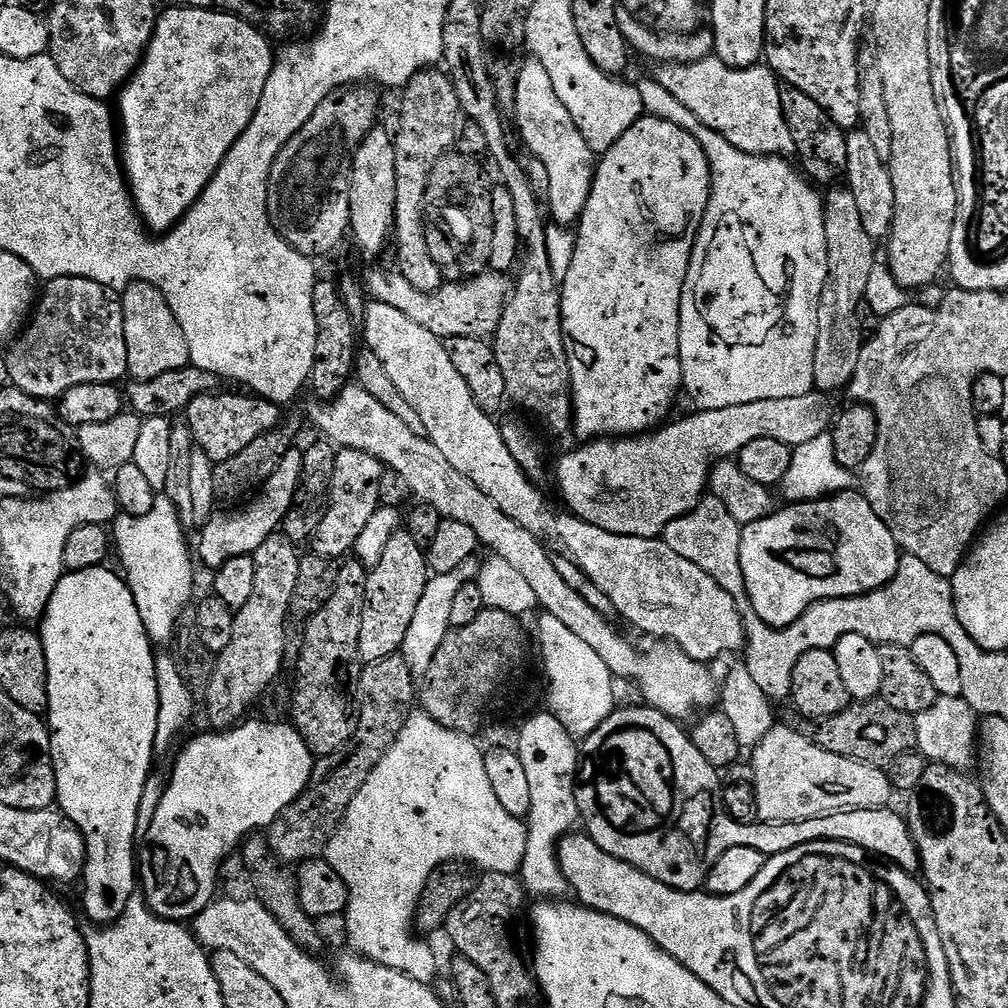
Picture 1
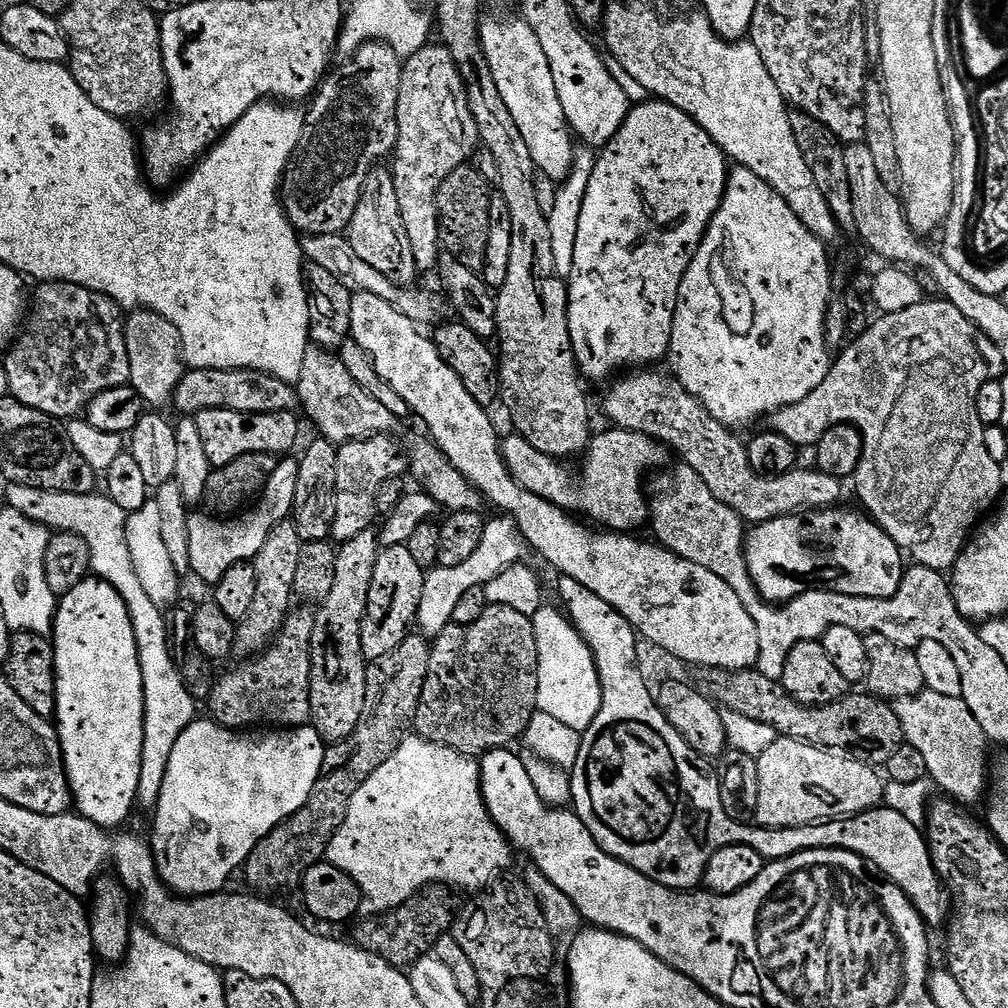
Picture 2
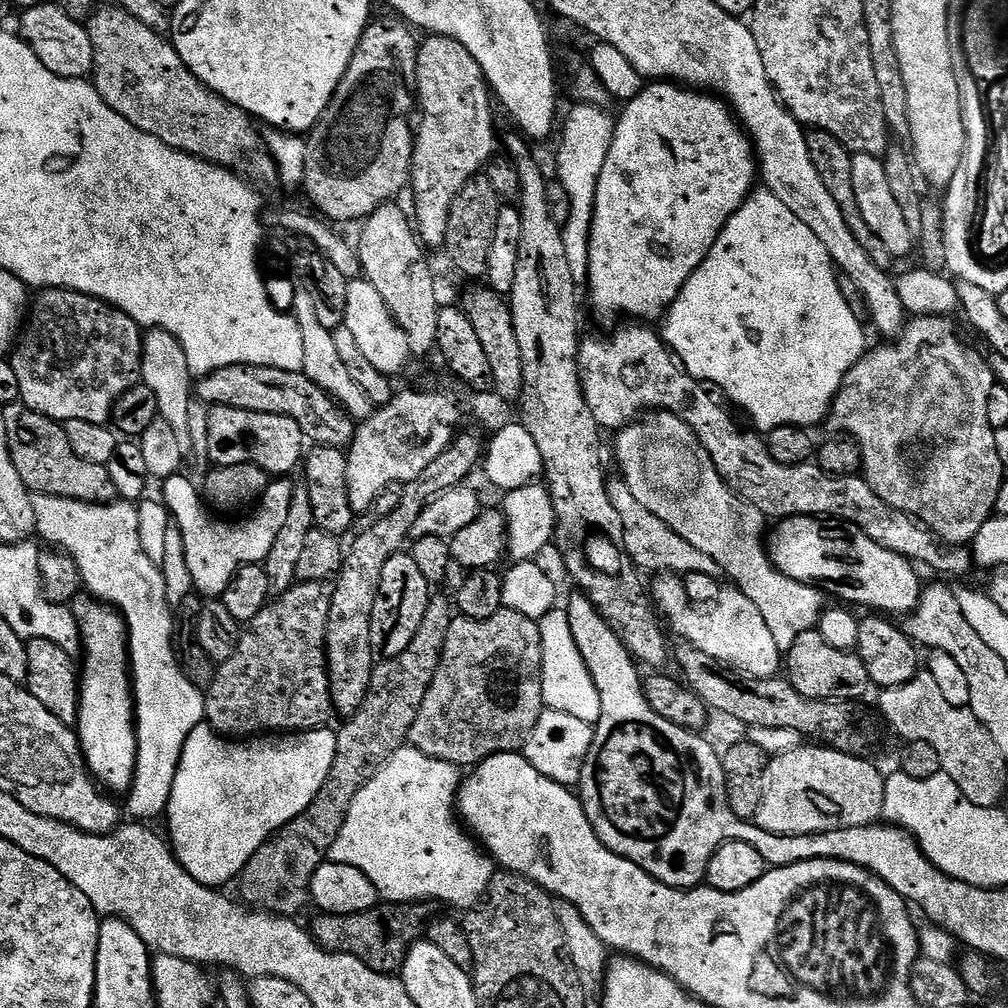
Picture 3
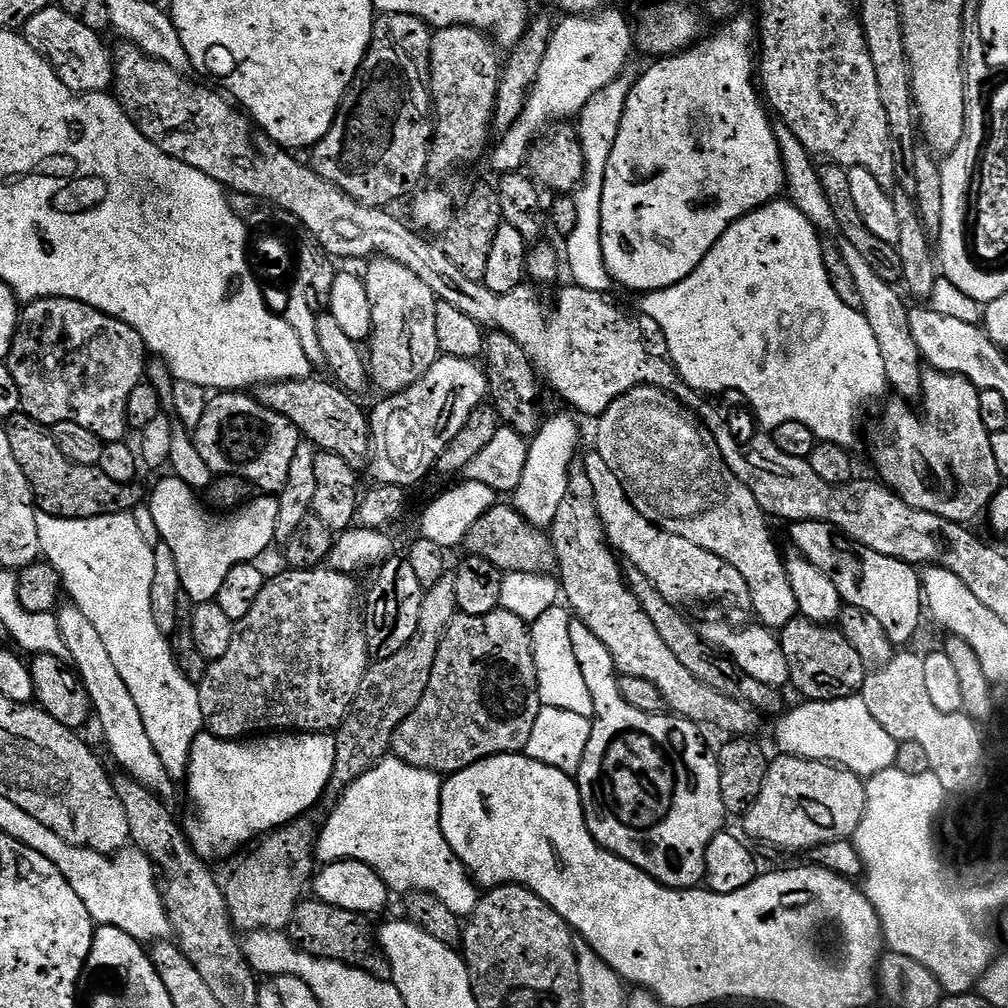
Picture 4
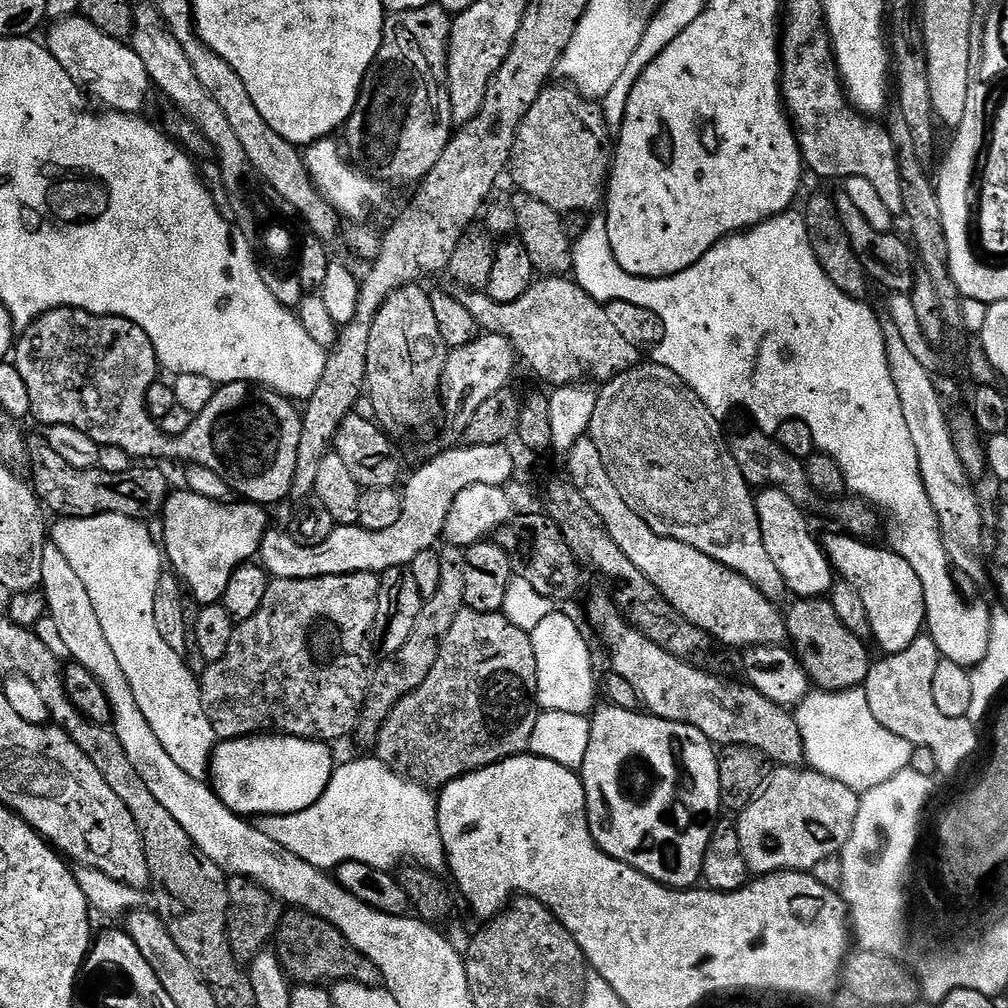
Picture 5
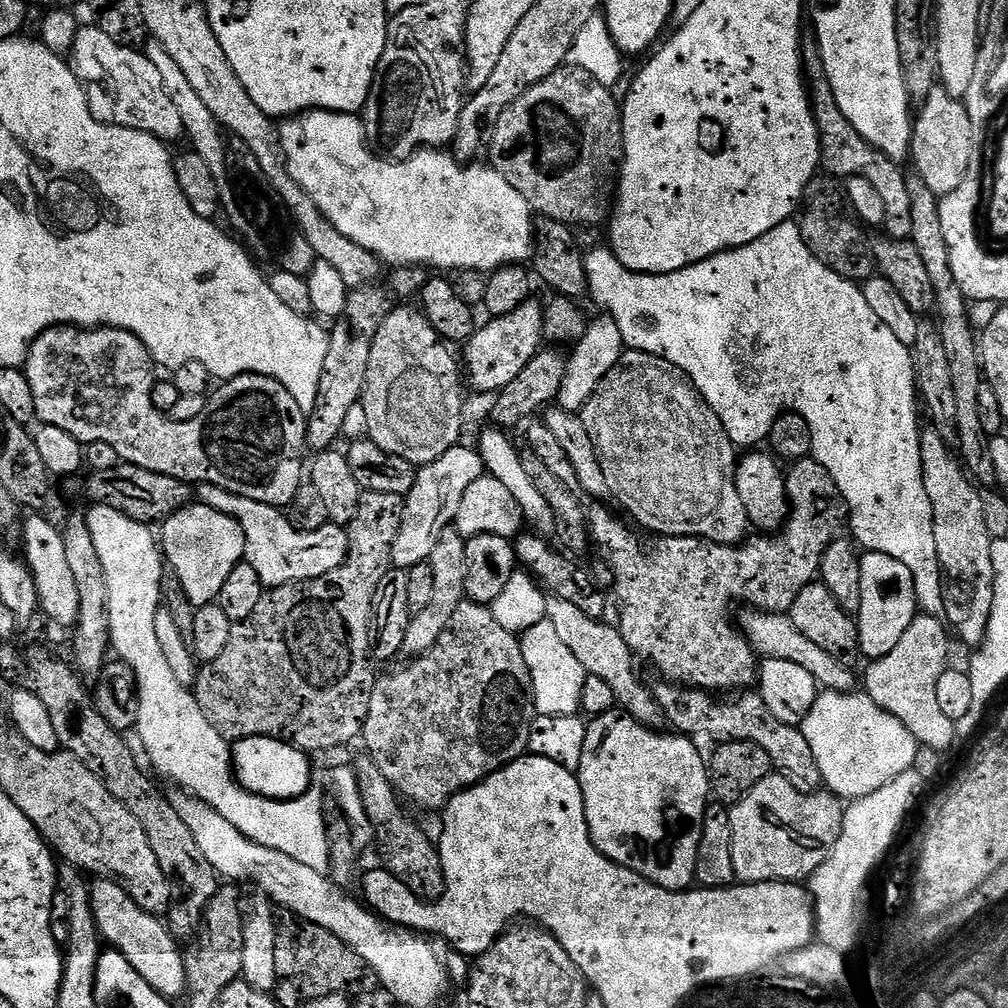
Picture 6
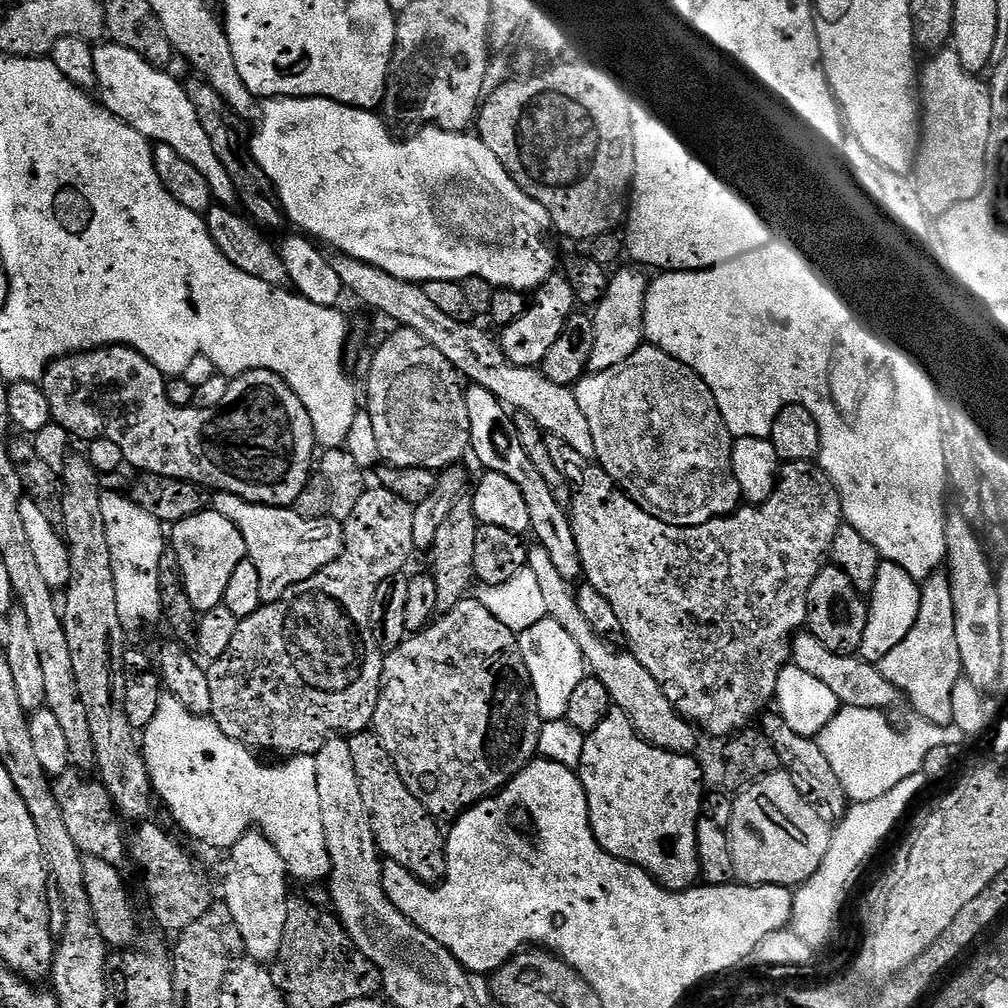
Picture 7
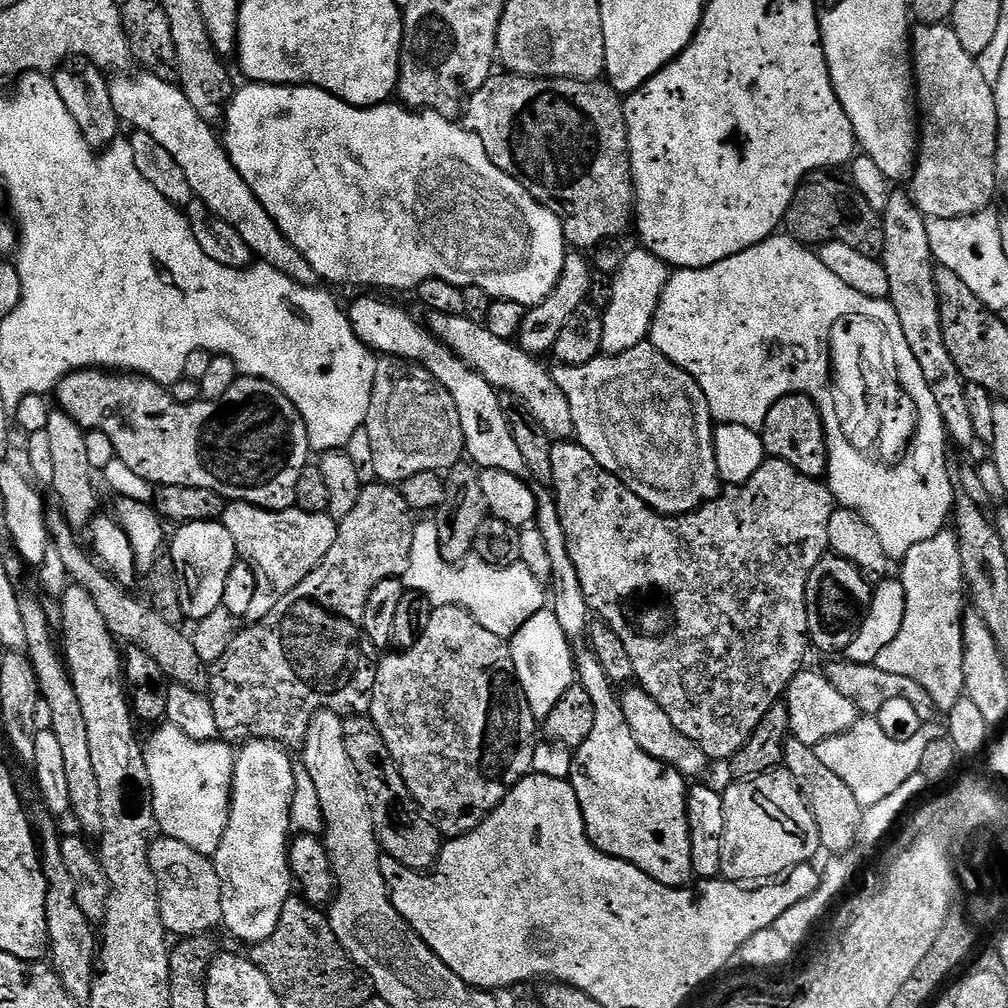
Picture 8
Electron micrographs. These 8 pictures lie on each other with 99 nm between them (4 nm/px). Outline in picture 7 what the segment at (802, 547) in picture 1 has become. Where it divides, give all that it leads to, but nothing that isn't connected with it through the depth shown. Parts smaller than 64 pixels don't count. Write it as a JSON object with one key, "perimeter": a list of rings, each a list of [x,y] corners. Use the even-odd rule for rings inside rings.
{"perimeter":[[[889,560],[880,563],[868,600],[868,621],[862,634],[862,646],[858,653],[860,659],[879,665],[880,660],[886,658],[886,654],[890,654],[890,650],[894,650],[894,646],[898,646],[898,642],[906,638],[906,634],[910,634],[918,618],[920,589],[921,585],[910,578],[910,574],[902,570],[902,566]]]}

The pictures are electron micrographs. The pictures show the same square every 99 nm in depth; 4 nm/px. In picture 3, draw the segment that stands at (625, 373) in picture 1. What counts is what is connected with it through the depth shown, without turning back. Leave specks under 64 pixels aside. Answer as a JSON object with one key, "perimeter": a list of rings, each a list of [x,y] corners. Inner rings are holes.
{"perimeter":[[[652,82],[640,91],[632,100],[623,105],[624,113],[615,121],[612,144],[606,154],[605,165],[596,183],[596,201],[590,213],[588,229],[588,296],[592,304],[600,312],[625,312],[628,316],[641,316],[641,321],[648,322],[651,316],[659,317],[680,293],[680,287],[694,274],[694,270],[702,263],[712,248],[712,243],[720,236],[724,224],[736,213],[740,205],[753,191],[752,179],[758,176],[758,165],[753,159],[754,149],[746,137],[746,133],[738,123],[723,99],[700,90],[693,90],[675,82]]]}

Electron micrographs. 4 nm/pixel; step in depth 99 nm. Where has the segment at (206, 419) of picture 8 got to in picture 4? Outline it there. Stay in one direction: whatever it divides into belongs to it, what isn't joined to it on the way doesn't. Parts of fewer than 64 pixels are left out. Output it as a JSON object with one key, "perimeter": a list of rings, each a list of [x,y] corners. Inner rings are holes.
{"perimeter":[[[42,298],[23,305],[20,313],[20,323],[16,329],[16,337],[12,339],[12,349],[6,363],[10,374],[14,374],[14,382],[18,382],[20,406],[23,415],[34,418],[39,424],[45,426],[61,424],[62,422],[74,422],[78,426],[90,430],[90,434],[98,434],[98,438],[104,441],[105,444],[119,444],[127,437],[124,435],[129,435],[130,432],[128,426],[128,403],[134,387],[134,379],[132,380],[132,352],[143,353],[144,351],[144,340],[126,322],[116,320],[113,316],[107,316],[106,313],[99,312],[94,306],[83,304],[77,300],[71,300],[70,298]],[[224,390],[213,395],[202,415],[201,424],[194,431],[198,454],[202,454],[213,474],[240,476],[264,494],[282,492],[290,472],[290,462],[301,441],[299,430],[282,418],[282,414],[263,408],[255,395],[240,390]]]}

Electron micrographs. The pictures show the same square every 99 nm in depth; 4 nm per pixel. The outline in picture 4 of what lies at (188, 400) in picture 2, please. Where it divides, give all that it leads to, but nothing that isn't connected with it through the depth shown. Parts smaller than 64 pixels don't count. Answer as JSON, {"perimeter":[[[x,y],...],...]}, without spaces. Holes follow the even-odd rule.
{"perimeter":[[[309,378],[306,380],[279,380],[273,384],[262,384],[255,389],[254,395],[263,406],[282,414],[295,426],[305,441],[315,445],[320,452],[338,454],[353,466],[369,459],[372,451],[372,425],[367,411],[363,412],[349,393],[335,383]]]}

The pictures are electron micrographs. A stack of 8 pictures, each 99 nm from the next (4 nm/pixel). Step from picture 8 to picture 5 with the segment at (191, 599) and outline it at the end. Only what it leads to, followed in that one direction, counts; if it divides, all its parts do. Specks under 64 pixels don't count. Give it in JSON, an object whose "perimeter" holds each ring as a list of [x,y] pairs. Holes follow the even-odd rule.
{"perimeter":[[[187,490],[173,491],[164,503],[162,521],[164,520],[164,540],[162,552],[172,563],[171,571],[186,585],[187,591],[197,600],[197,605],[218,604],[223,601],[226,582],[230,582],[230,574],[240,564],[249,563],[259,553],[260,543],[265,532],[269,531],[268,516],[263,507],[251,502],[225,502],[211,500],[202,494],[194,494]]]}

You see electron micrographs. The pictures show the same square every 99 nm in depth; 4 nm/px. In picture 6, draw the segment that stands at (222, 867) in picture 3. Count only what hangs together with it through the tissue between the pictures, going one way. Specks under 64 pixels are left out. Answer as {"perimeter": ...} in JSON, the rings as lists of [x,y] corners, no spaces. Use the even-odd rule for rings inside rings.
{"perimeter":[[[259,736],[235,741],[231,745],[232,767],[236,781],[247,792],[265,796],[271,800],[293,800],[313,787],[312,764],[309,753],[292,744],[274,738]]]}

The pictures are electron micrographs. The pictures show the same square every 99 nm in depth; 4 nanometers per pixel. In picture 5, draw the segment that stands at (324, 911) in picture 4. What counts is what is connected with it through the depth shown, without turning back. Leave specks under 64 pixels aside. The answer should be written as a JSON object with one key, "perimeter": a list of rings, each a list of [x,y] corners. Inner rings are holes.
{"perimeter":[[[288,910],[281,915],[274,937],[274,951],[284,973],[296,984],[319,985],[326,982],[322,980],[339,982],[343,979],[359,984],[372,984],[380,980],[380,971],[361,952],[354,950],[354,946],[346,942],[337,928],[308,912]]]}

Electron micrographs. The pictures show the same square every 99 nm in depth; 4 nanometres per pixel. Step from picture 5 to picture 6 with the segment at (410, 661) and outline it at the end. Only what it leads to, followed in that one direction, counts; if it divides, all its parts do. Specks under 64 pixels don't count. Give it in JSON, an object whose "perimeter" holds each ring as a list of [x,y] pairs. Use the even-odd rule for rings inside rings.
{"perimeter":[[[449,530],[438,538],[438,546],[428,555],[427,563],[434,570],[434,594],[426,610],[415,613],[408,621],[406,638],[402,649],[403,655],[415,658],[426,654],[442,638],[442,630],[450,626],[450,618],[454,618],[454,610],[465,603],[464,583],[466,582],[466,540],[459,532]]]}

